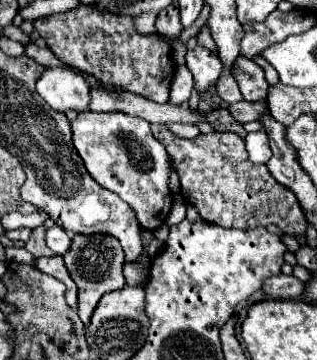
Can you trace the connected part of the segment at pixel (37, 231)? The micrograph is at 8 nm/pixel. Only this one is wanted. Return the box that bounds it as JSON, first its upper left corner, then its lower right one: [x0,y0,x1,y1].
[25,225,53,259]

